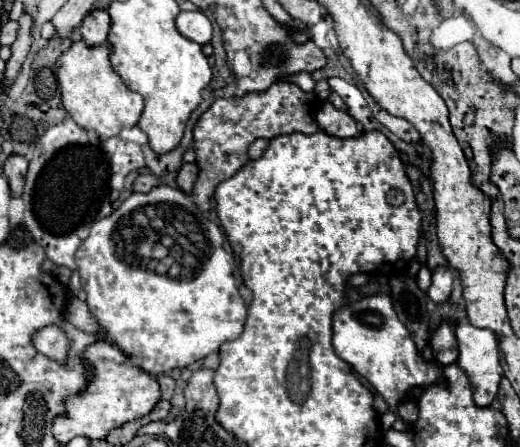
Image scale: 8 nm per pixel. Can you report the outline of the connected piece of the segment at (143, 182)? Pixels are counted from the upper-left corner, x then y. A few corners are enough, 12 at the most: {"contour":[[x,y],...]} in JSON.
{"contour":[[140,173],[132,189],[148,193],[158,185],[152,173]]}

